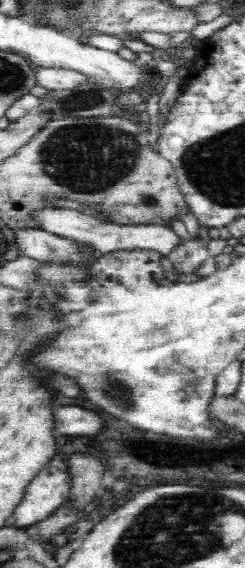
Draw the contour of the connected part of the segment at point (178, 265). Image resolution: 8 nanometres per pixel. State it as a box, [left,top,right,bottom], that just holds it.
[168,237,211,275]

